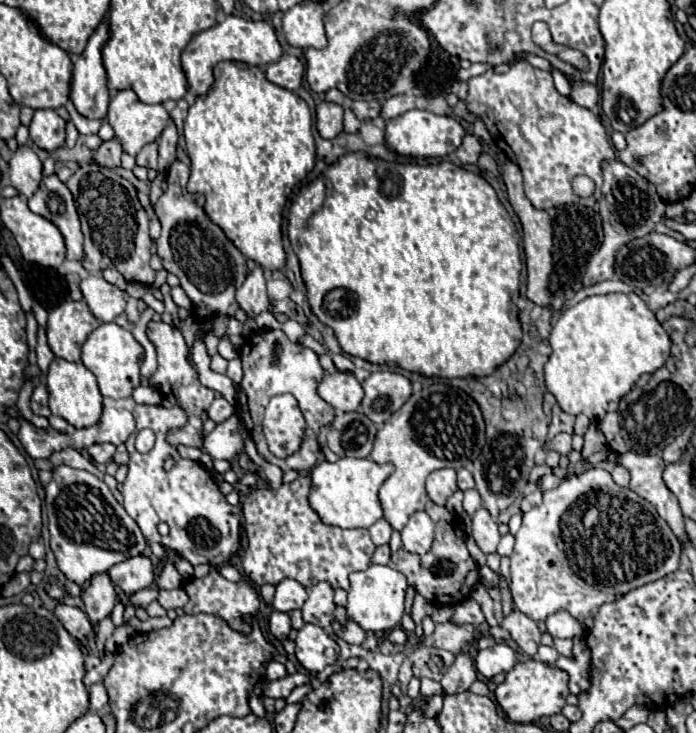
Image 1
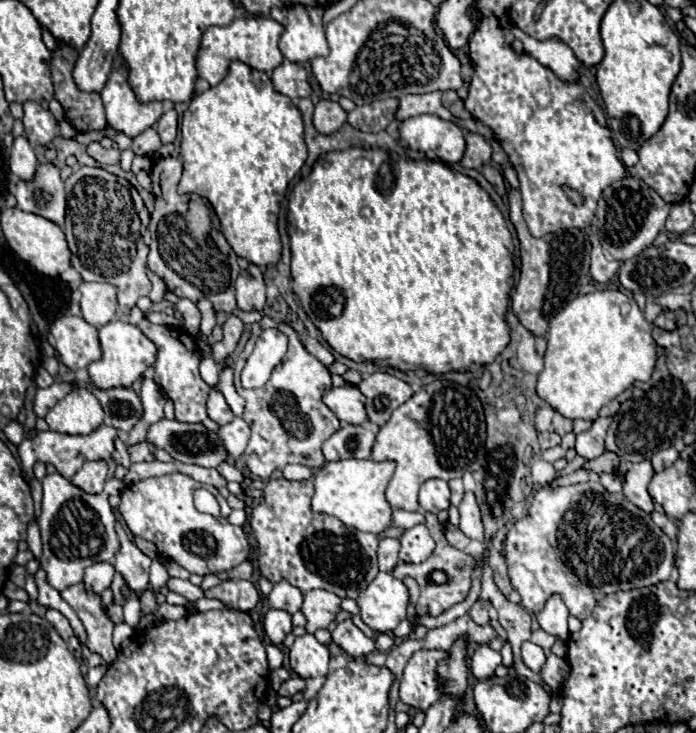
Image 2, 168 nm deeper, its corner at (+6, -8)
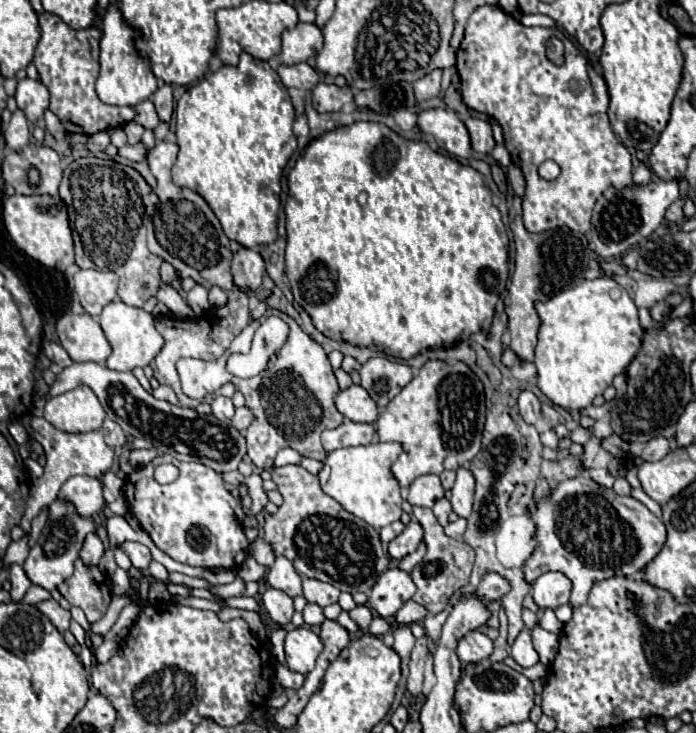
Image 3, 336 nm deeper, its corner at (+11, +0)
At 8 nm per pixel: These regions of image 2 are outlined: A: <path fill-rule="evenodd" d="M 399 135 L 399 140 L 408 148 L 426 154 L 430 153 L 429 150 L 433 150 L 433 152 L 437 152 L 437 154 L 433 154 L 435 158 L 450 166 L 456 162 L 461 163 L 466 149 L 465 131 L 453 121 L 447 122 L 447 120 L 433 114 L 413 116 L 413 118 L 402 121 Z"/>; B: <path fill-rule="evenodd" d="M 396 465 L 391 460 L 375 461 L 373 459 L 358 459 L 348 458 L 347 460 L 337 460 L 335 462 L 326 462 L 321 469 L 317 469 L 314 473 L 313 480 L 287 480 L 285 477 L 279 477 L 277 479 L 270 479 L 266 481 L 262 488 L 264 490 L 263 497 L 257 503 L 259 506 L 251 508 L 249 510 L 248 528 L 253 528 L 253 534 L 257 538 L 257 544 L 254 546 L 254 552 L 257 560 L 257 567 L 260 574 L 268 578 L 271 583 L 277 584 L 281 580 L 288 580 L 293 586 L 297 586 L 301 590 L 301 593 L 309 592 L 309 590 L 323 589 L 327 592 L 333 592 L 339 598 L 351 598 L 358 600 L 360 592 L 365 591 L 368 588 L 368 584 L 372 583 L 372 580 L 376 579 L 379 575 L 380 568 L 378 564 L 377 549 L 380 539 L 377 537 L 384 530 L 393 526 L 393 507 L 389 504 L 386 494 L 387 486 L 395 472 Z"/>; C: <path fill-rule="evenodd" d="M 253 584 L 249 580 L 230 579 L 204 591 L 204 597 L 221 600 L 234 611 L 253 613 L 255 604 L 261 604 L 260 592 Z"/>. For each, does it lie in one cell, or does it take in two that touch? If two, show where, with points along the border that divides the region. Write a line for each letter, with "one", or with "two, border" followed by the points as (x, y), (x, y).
A: one
B: two, border (313, 480), (311, 508), (314, 511), (330, 513), (346, 525), (376, 535)
C: one

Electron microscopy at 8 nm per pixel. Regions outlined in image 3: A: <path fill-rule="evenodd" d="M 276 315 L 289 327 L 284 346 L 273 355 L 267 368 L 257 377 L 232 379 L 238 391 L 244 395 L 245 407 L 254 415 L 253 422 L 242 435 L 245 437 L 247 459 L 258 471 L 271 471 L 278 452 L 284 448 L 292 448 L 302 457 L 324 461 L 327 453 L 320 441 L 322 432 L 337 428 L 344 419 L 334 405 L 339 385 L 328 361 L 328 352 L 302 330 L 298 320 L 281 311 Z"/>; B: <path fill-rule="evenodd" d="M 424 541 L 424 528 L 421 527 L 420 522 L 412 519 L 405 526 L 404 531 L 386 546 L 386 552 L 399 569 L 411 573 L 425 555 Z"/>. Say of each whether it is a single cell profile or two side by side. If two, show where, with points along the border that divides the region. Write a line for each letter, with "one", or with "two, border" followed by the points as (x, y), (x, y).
A: one
B: two, border (423, 541), (414, 551), (395, 562)

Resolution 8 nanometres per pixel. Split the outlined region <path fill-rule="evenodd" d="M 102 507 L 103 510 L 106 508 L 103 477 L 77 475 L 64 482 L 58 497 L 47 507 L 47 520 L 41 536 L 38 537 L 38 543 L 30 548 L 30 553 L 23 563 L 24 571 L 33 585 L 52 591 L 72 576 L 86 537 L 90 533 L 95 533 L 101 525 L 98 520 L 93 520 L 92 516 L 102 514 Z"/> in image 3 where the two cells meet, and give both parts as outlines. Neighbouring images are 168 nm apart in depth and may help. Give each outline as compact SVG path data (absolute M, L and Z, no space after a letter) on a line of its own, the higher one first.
M77 475L68 478L60 488L59 498L68 499L82 516L102 514L106 508L103 477Z
M56 497L47 509L47 520L42 528L41 536L38 537L38 543L30 548L23 567L33 585L52 591L55 588L58 589L64 580L72 576L86 537L90 533L95 533L101 524L98 520L93 520L91 516L82 516L68 499Z

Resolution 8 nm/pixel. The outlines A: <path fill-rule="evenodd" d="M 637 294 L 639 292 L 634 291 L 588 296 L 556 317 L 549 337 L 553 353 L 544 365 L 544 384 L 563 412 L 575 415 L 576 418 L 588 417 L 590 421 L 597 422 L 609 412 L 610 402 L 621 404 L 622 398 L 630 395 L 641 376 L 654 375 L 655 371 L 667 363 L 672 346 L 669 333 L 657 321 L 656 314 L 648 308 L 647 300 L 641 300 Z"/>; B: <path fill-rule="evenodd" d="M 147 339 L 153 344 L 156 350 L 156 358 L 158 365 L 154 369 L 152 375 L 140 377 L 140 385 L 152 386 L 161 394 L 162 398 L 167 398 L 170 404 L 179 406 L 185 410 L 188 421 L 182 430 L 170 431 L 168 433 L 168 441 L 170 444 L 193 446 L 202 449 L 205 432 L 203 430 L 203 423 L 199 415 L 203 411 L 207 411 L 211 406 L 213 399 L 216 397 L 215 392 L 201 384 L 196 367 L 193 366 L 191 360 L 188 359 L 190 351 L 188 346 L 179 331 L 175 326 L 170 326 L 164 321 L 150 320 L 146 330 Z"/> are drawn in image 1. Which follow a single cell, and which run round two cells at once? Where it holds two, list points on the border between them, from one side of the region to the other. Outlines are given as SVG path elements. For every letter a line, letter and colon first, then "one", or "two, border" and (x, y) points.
A: one
B: one

